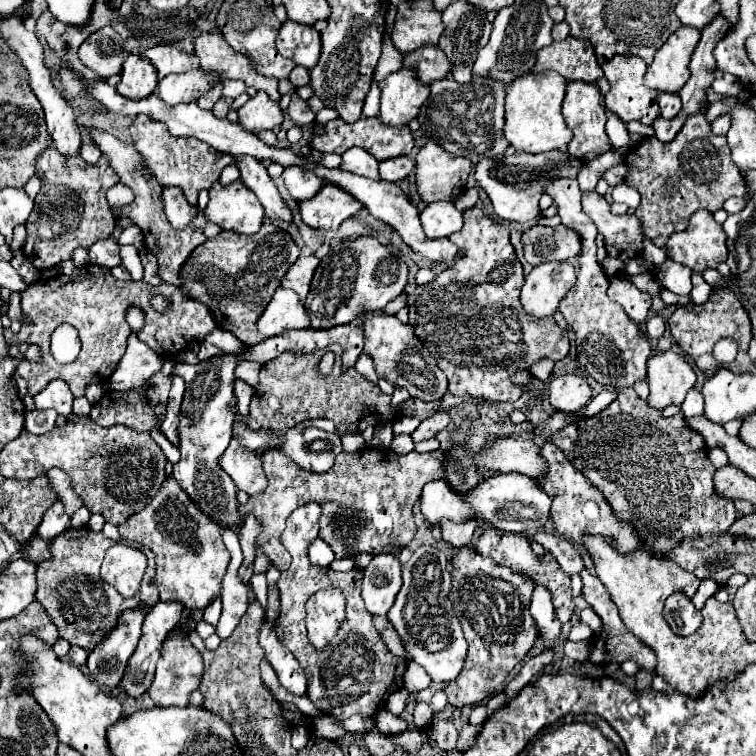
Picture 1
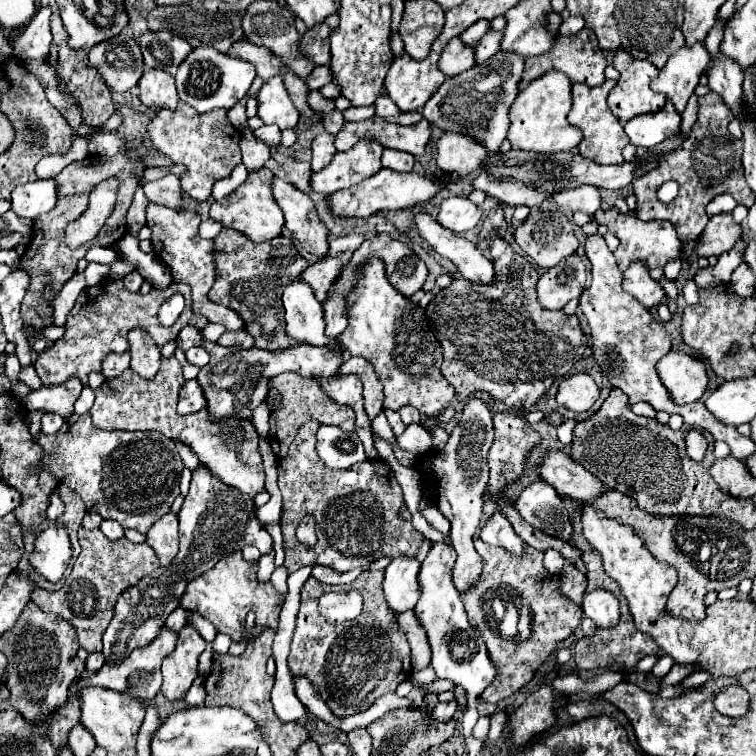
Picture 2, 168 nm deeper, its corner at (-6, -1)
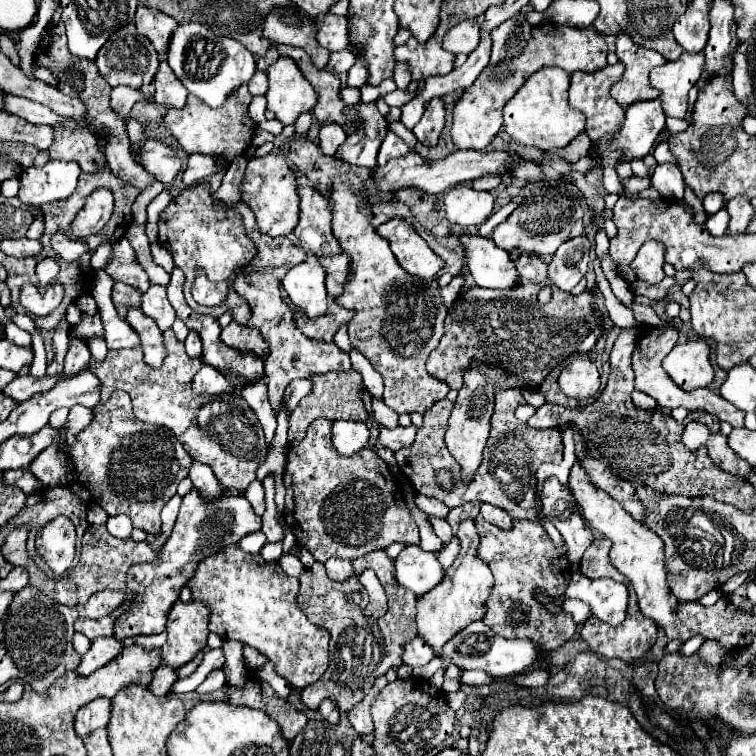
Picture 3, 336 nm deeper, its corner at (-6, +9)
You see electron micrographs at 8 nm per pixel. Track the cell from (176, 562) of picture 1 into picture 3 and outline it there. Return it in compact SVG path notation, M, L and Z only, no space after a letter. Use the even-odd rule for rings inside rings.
M231 545L215 555L209 556L199 563L191 581L187 587L193 593L195 601L201 601L211 609L209 617L209 631L221 635L221 639L235 639L241 643L247 643L255 649L259 649L277 669L281 677L285 677L293 687L303 689L309 683L317 681L323 671L327 669L329 657L327 657L327 643L329 633L321 627L315 627L307 621L307 617L297 607L297 579L291 579L283 573L283 569L277 571L275 563L267 563L259 553L251 555L239 549L239 545Z

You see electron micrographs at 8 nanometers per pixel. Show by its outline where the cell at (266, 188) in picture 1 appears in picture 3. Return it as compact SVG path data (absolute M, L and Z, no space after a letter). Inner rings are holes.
M297 187L297 193L301 205L299 223L293 235L299 239L301 247L317 257L331 257L335 253L341 253L341 247L331 233L329 199L311 187Z

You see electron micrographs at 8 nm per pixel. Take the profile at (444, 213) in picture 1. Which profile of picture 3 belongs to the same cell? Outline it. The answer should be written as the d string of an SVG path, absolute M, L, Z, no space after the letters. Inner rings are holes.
M457 185L445 195L447 219L461 227L481 225L493 211L495 199L487 191L475 191L469 185Z

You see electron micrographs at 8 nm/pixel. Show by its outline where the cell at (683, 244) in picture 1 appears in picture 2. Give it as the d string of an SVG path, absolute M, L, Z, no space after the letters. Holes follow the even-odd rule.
M721 213L709 219L699 245L695 247L695 255L711 257L729 251L735 241L741 237L741 225L735 223L731 213Z

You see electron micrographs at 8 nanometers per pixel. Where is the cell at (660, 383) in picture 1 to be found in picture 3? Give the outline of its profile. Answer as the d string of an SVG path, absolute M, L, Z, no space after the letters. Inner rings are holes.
M703 339L675 345L663 359L663 369L683 391L707 387L713 381L709 345Z

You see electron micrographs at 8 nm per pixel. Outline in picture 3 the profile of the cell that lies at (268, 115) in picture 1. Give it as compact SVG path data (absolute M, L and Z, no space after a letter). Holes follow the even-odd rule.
M279 57L273 65L269 65L267 75L267 109L273 111L277 121L281 121L283 125L291 125L301 113L311 111L317 103L313 87L305 81L293 59Z

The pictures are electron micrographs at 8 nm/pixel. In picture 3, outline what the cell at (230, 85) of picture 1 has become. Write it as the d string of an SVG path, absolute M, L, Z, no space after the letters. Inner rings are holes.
M185 23L173 31L167 63L175 71L177 79L185 85L185 89L209 107L219 107L255 73L255 57L251 51L243 49L241 43L229 37L213 35L201 23Z

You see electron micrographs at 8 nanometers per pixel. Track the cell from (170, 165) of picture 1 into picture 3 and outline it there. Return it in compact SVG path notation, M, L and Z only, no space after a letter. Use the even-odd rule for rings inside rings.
M241 85L235 93L231 93L231 97L227 97L227 101L221 107L215 107L215 109L207 107L203 101L189 95L185 107L167 109L167 115L163 117L163 121L185 153L223 157L227 163L231 163L235 157L243 155L245 149L251 145L255 123L247 115L249 101L251 101L251 93L247 85Z

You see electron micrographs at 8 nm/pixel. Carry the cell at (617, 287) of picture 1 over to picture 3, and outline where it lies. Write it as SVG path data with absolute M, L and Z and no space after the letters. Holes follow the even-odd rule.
M647 241L639 249L637 257L631 263L631 269L635 271L637 279L641 279L649 285L661 283L661 279L665 277L665 273L663 273L663 263L665 263L663 255L665 255L665 249L659 241Z

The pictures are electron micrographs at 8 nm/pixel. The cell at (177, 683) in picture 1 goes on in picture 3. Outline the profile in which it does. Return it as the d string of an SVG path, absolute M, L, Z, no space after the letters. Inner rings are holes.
M177 601L167 619L167 643L163 645L163 661L171 669L189 663L207 645L209 609L199 601Z

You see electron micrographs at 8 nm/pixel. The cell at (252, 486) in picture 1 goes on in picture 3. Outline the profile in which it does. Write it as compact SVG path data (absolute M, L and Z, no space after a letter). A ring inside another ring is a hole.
M173 331L165 333L167 357L159 369L143 365L141 347L109 351L103 361L91 359L89 371L101 381L101 403L117 389L129 393L135 409L135 417L143 423L167 427L187 449L187 453L205 465L209 465L223 485L223 489L245 491L251 481L255 481L257 469L265 463L267 445L263 439L263 429L253 409L241 395L193 395L191 381L201 367L201 359L191 359L185 353L181 341L175 339Z

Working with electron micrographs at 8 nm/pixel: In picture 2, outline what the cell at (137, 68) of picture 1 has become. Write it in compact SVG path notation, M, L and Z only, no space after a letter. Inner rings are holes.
M151 69L143 73L143 79L139 81L139 99L147 107L157 109L175 109L179 103L179 95L175 89L175 79L167 75L165 71Z

